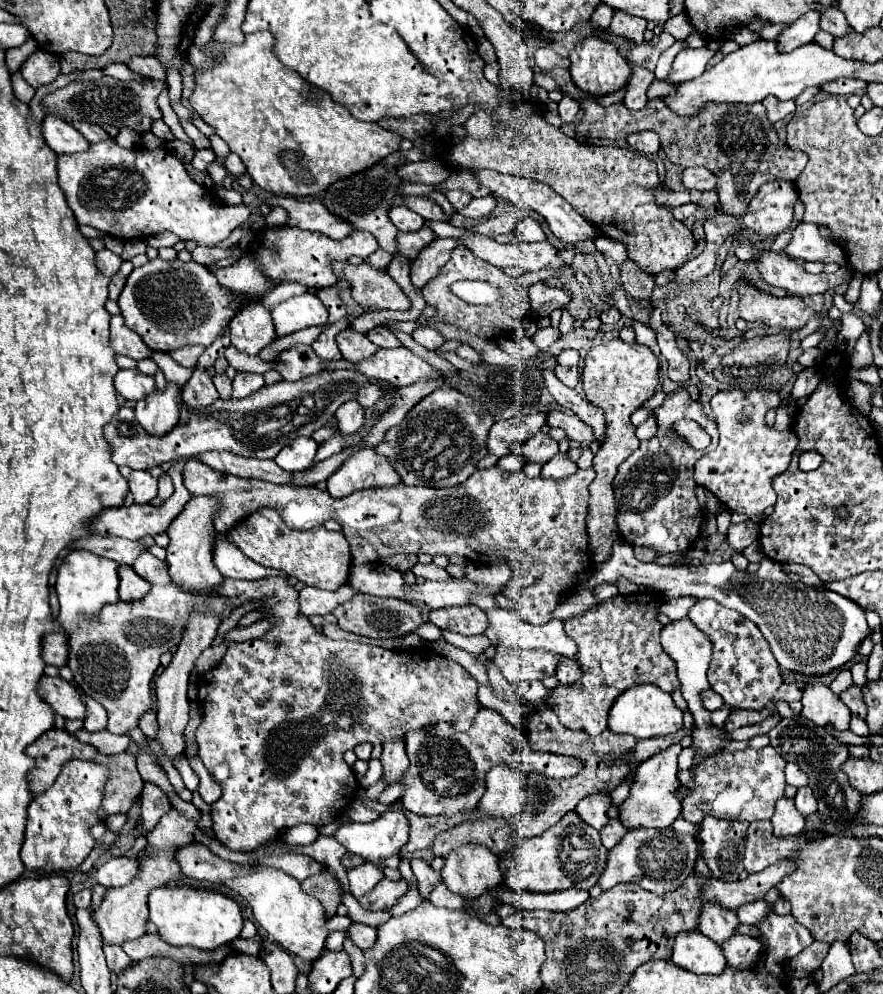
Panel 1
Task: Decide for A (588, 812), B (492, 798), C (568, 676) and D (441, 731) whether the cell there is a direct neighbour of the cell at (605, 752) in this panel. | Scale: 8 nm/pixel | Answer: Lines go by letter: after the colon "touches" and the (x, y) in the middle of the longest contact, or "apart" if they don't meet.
A: touches (590, 795)
B: touches (524, 797)
C: apart
D: touches (551, 753)

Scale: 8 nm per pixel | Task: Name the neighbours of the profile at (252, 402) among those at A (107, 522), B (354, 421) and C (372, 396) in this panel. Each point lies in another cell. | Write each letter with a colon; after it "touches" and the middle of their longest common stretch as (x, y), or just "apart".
A: touches (179, 457)
B: touches (342, 404)
C: touches (360, 388)

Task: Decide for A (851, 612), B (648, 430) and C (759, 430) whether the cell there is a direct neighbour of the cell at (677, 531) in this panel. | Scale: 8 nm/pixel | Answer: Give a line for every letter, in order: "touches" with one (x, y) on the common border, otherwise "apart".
A: touches (627, 541)
B: touches (656, 429)
C: touches (694, 468)

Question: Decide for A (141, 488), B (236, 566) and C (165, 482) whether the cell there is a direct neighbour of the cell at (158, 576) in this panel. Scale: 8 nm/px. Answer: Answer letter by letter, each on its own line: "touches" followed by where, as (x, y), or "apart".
A: apart
B: apart
C: apart

